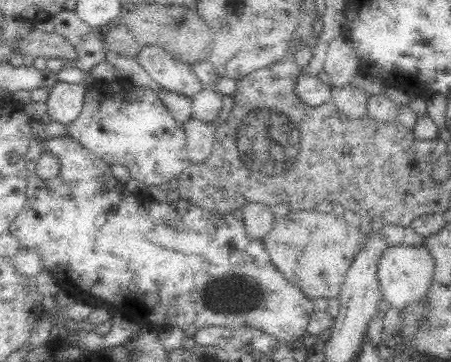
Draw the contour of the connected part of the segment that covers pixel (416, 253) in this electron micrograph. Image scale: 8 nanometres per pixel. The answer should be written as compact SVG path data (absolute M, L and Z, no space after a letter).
M394 245L383 252L378 265L380 290L385 301L397 310L413 305L427 296L434 278L434 259L423 245Z

